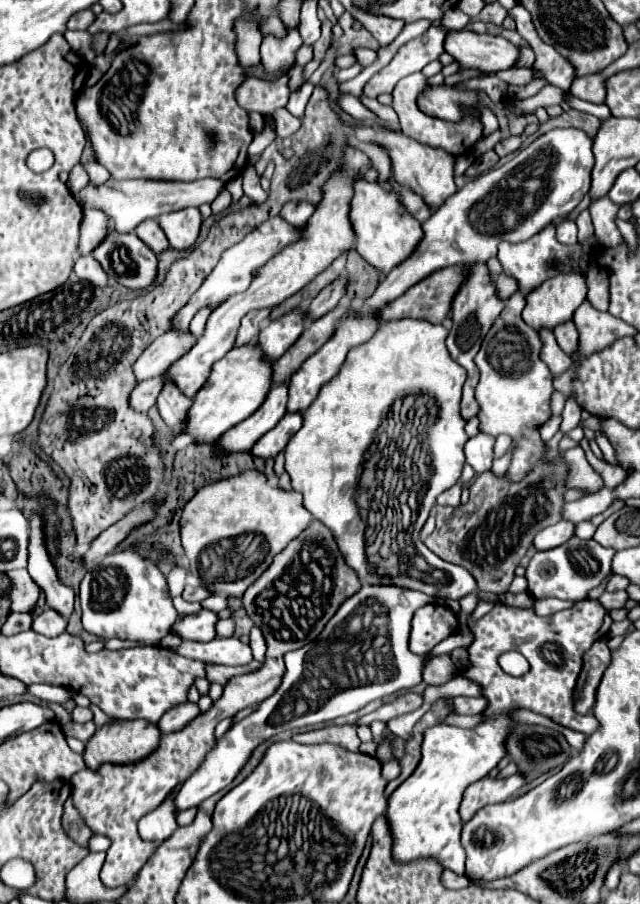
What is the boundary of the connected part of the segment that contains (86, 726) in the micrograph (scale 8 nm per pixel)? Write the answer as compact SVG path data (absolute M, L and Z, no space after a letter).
M93 721L81 723L81 725L79 723L69 723L65 727L65 733L71 735L71 737L75 737L75 739L79 739L79 741L83 741L83 743L87 743L89 737L95 733L95 723Z

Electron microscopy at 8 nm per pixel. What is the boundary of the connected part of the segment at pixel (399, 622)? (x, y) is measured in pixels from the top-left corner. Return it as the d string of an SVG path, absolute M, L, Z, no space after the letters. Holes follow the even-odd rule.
M363 585L353 597L349 597L337 609L335 617L329 619L329 623L325 625L325 629L321 631L321 635L315 641L311 641L309 645L305 645L301 649L289 651L285 655L287 671L285 671L285 677L283 677L279 689L271 697L267 697L263 703L259 703L245 719L233 723L231 729L217 741L217 745L207 753L201 767L185 781L185 785L177 793L177 797L175 797L177 811L189 809L189 807L199 807L201 801L205 801L207 797L211 797L217 791L231 785L233 779L237 777L237 773L243 769L243 765L251 757L253 749L257 745L261 745L265 739L269 739L277 733L289 731L289 729L299 729L299 727L307 727L307 725L333 721L337 717L359 711L361 707L365 707L367 703L371 703L375 699L387 697L387 695L397 693L401 689L411 689L411 687L423 683L423 667L431 657L450 654L460 647L468 648L473 642L474 636L468 628L465 628L462 632L453 633L441 641L429 652L429 655L415 655L409 649L409 631L411 631L413 613L417 607L433 603L433 601L435 599L427 597L425 593L417 593L413 589L399 589L399 585ZM297 689L311 689L311 703Z

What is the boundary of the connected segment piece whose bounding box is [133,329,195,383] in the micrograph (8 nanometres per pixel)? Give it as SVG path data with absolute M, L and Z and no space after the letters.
M171 329L165 335L161 335L159 339L155 339L133 365L137 383L163 375L167 371L167 367L171 363L175 363L179 357L183 357L193 345L195 345L193 335L181 333L177 329Z

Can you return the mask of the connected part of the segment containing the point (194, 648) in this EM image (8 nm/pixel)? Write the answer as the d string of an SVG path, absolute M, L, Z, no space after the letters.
M215 637L207 643L183 641L177 653L203 663L223 663L223 665L245 665L253 661L253 653L247 643L237 637Z

